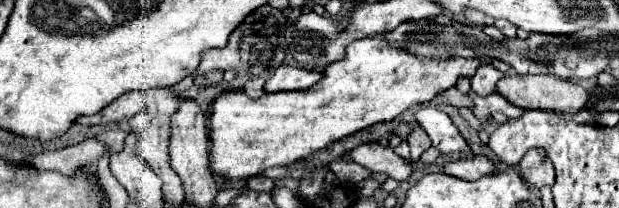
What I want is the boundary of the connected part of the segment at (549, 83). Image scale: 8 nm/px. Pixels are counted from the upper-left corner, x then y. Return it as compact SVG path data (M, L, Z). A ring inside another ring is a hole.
M507 74L497 82L497 92L503 94L509 102L513 102L519 108L541 108L541 110L553 110L553 112L565 112L565 114L577 114L587 104L587 92L569 80L553 78L553 76L519 76L519 74Z

